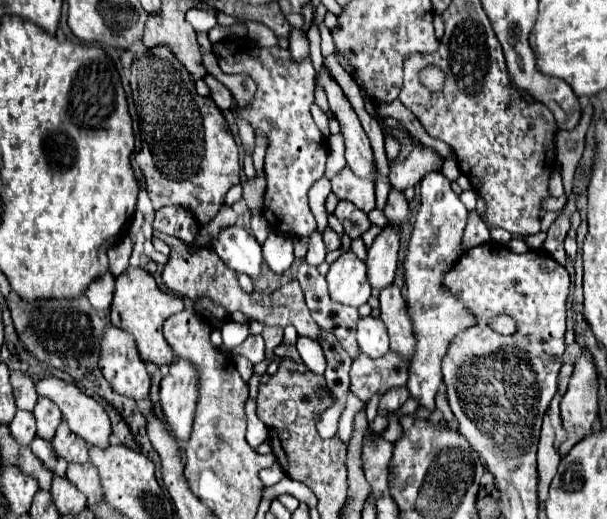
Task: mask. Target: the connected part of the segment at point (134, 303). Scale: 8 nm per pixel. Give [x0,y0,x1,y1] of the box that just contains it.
[110,267,184,367]

